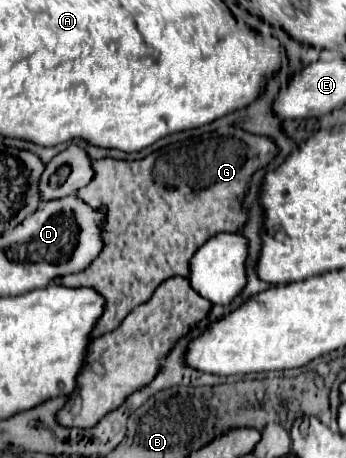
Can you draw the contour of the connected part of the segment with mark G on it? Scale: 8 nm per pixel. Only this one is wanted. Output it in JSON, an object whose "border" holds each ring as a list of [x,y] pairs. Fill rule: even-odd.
{"border":[[[216,120],[210,128],[206,126],[202,136],[170,144],[144,160],[96,160],[94,180],[78,190],[78,194],[92,206],[100,206],[100,202],[108,206],[108,222],[104,226],[106,244],[102,254],[84,272],[56,280],[56,284],[62,286],[92,286],[106,296],[104,314],[92,336],[116,330],[164,280],[188,276],[192,254],[196,254],[214,232],[242,230],[248,222],[248,210],[242,198],[248,194],[250,178],[276,156],[278,146],[272,138],[250,134],[236,126],[224,126],[222,120]],[[176,184],[180,186],[172,188]]]}

